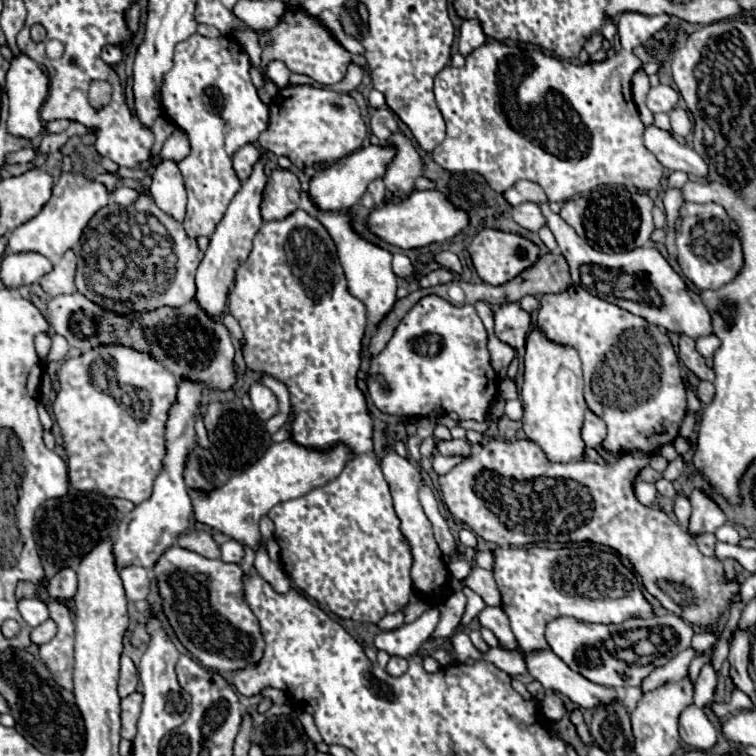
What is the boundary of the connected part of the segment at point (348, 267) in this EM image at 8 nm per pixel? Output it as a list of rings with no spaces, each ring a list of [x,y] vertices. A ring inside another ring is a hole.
[[[317,212],[317,218],[327,228],[327,232],[331,234],[331,238],[337,246],[337,256],[343,266],[349,292],[365,304],[367,320],[371,324],[379,324],[387,316],[387,312],[393,308],[393,304],[397,302],[397,296],[395,296],[397,276],[391,270],[391,254],[379,246],[365,242],[361,236],[357,236],[351,230],[349,216],[343,212]]]

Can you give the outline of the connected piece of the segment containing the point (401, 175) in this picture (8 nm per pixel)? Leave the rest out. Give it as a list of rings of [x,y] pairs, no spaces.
[[[393,132],[385,144],[395,148],[395,156],[385,168],[383,182],[387,190],[393,192],[393,196],[407,198],[413,192],[415,178],[419,178],[423,172],[423,162],[411,140],[407,140],[401,132]]]

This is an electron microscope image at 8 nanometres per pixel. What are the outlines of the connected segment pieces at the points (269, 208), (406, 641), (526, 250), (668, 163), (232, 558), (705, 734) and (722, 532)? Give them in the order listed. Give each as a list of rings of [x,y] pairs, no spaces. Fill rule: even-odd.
[[[277,168],[269,174],[263,190],[261,216],[263,220],[281,220],[299,208],[301,184],[291,170]]]
[[[435,606],[427,608],[415,622],[405,624],[395,630],[381,630],[375,636],[375,648],[385,650],[391,656],[409,658],[417,652],[421,642],[425,642],[439,622],[439,610]]]
[[[483,228],[473,238],[473,242],[469,246],[469,254],[471,254],[473,266],[479,274],[479,278],[487,284],[499,286],[499,284],[505,284],[505,282],[513,280],[523,270],[531,268],[539,260],[539,246],[535,242],[531,242],[529,238],[523,238],[519,234],[501,232],[501,230],[493,230],[493,228]]]
[[[649,126],[645,128],[643,138],[647,150],[651,150],[667,170],[681,170],[689,176],[709,180],[709,168],[705,160],[693,148],[681,144],[673,134],[659,130],[657,126]]]
[[[227,540],[225,544],[221,544],[221,560],[223,562],[241,562],[243,558],[243,546],[235,540]]]
[[[695,704],[691,708],[685,708],[683,716],[679,716],[679,734],[681,742],[701,752],[711,750],[717,744],[715,726],[709,722],[707,714]]]
[[[731,524],[721,526],[721,528],[717,530],[715,538],[717,538],[719,542],[727,542],[727,544],[739,544],[739,534],[737,534],[737,530],[735,530]]]

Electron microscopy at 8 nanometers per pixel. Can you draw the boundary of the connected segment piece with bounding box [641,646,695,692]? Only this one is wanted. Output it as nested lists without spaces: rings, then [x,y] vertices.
[[[689,646],[687,650],[683,650],[683,652],[679,652],[675,658],[671,658],[665,666],[655,668],[655,670],[645,678],[645,682],[641,684],[643,692],[649,692],[651,688],[657,688],[659,684],[665,684],[665,682],[681,680],[681,678],[687,674],[687,668],[689,668],[689,664],[691,664],[693,658],[695,658],[695,650],[693,650],[693,646]]]

